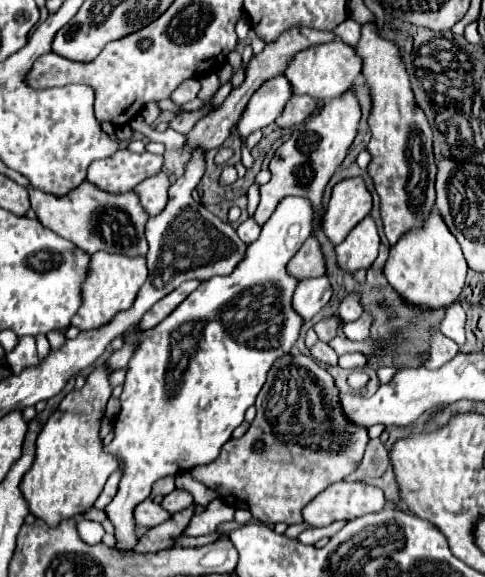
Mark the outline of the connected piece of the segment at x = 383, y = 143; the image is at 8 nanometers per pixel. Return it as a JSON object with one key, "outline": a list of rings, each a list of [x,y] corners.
{"outline":[[[363,24],[361,40],[355,46],[357,54],[363,56],[363,76],[371,88],[373,110],[369,116],[371,152],[369,176],[375,182],[375,190],[381,198],[381,222],[389,244],[411,230],[423,228],[427,216],[435,206],[435,174],[437,162],[433,154],[433,132],[425,114],[415,106],[409,76],[401,64],[397,46],[383,40],[373,24]]]}

